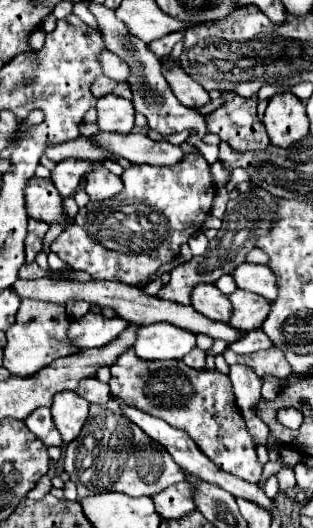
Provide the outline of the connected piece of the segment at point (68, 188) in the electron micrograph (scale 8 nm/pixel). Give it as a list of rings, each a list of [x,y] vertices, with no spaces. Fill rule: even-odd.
[[[64,160],[64,162],[58,162],[56,168],[52,170],[52,182],[54,186],[58,188],[60,196],[62,198],[68,198],[76,192],[78,184],[80,184],[80,178],[90,172],[94,168],[92,162],[86,162],[86,160]]]

